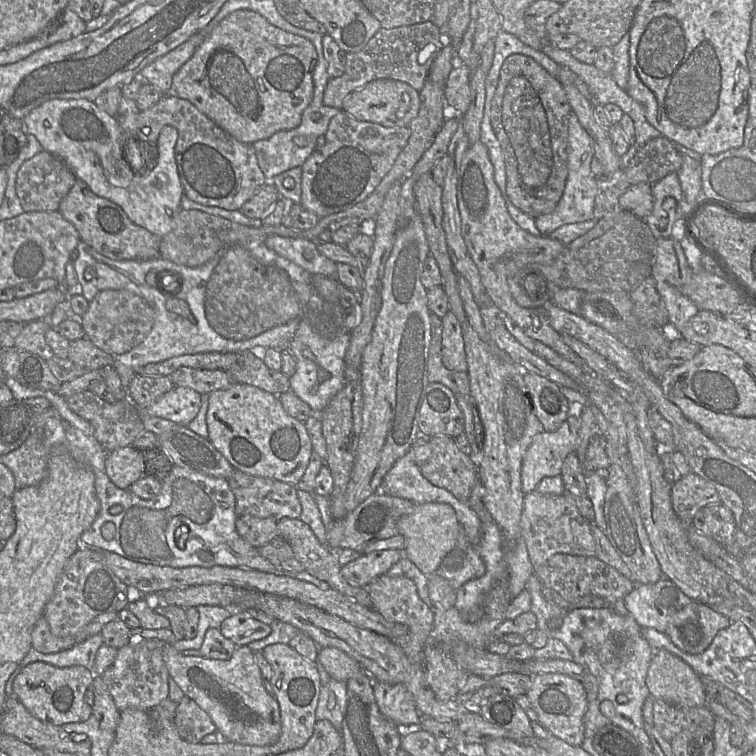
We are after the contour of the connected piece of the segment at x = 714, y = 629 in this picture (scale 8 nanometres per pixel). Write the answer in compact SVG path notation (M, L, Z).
M692 601L671 616L665 633L680 650L700 654L709 647L716 634L730 623L726 616L709 605Z

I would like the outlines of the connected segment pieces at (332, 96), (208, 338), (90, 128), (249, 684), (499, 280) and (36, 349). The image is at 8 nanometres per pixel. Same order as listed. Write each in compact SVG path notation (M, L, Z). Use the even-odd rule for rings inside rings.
M431 20L391 29L380 28L363 49L346 53L345 71L341 76L329 79L323 104L341 109L349 94L377 79L402 81L420 92L434 59L445 43L442 31Z
M82 240L76 249L78 257L74 261L74 268L79 289L75 293L82 294L90 302L102 290L128 290L145 299L154 308L154 325L146 338L128 352L113 356L113 367L126 391L125 399L131 403L135 404L128 393L129 384L145 365L174 356L204 352L260 352L267 348L288 350L296 359L296 370L289 380L290 391L306 402L316 415L326 408L343 387L344 358L351 332L343 325L342 308L338 304L327 302L317 293L312 285L312 275L308 271L269 249L265 243L228 247L197 267L179 265L161 257L150 260L113 260L98 253ZM90 266L95 268L96 277L86 280L84 271ZM159 271L169 275L159 276L165 278L162 280L163 285L158 284L156 287L153 278L157 278ZM169 297L187 302L190 316L185 317L167 309L166 302Z
M51 99L34 108L22 122L26 132L37 138L43 150L60 158L94 194L119 205L134 224L160 238L172 230L184 195L175 159L178 139L175 127L167 125L161 129L156 144L156 164L136 171L123 150L125 136L117 118L98 108L93 101Z
M159 639L146 640L149 648L161 648L169 676L178 684L183 693L194 700L211 717L222 740L240 744L265 746L274 744L281 734L279 704L273 694L264 687L260 670L255 662L254 651L247 645L237 646L228 660L184 656L172 644Z
M479 140L467 149L460 166L457 184L457 201L461 216L462 236L490 301L503 315L509 316L529 337L549 346L565 359L583 364L548 320L544 305L540 308L523 308L513 299L507 275L528 264L550 264L565 245L549 236L534 236L522 229L510 216L502 193L494 179L494 167L487 147Z
M40 319L24 324L15 339L15 349L35 353L48 361L54 355L45 340L45 334L51 327L48 319Z

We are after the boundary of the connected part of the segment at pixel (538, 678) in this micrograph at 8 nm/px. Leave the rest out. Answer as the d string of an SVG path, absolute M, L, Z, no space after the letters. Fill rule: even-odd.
M540 673L532 678L532 685L526 693L533 709L537 713L538 722L552 735L569 745L581 746L585 737L583 718L587 709L587 693L581 681L560 673Z

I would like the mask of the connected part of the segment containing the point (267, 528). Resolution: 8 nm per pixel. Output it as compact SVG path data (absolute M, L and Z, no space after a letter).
M243 515L237 517L235 525L239 536L255 548L278 535L277 521L270 518Z

